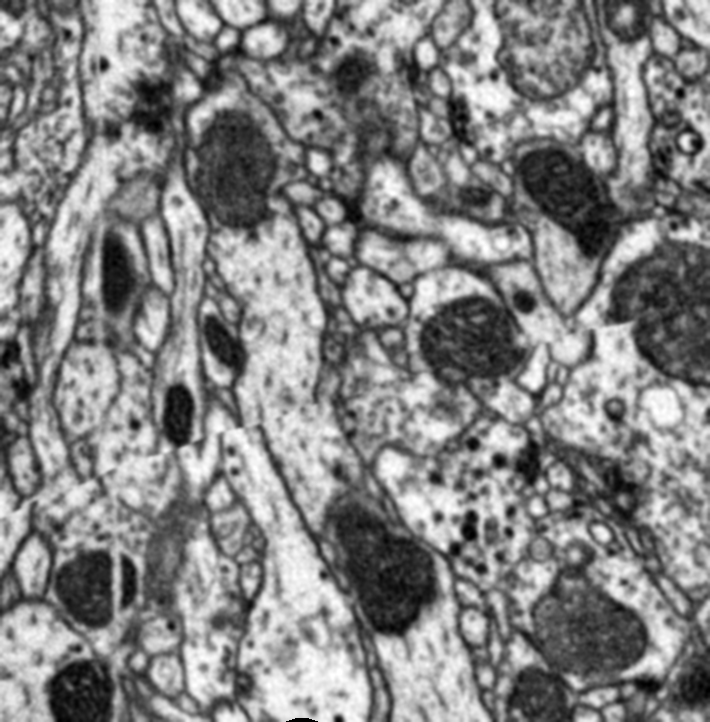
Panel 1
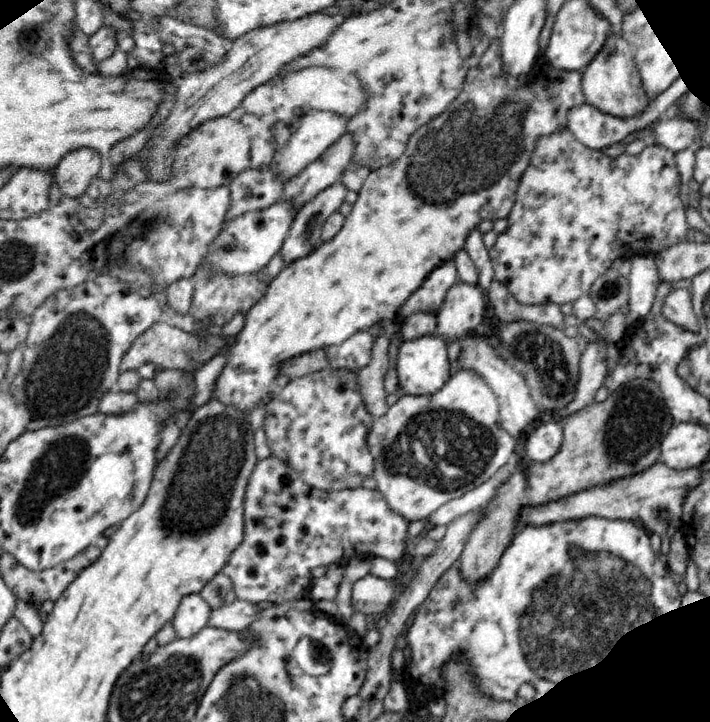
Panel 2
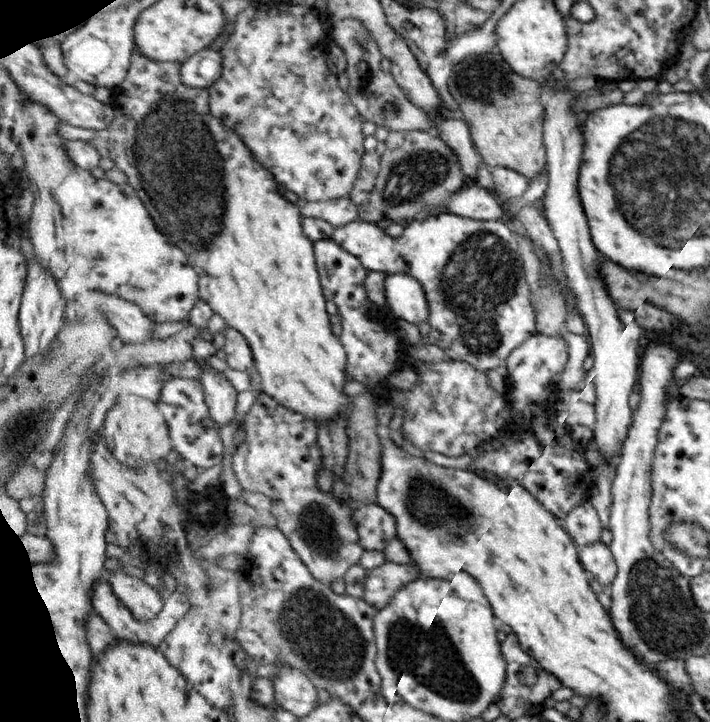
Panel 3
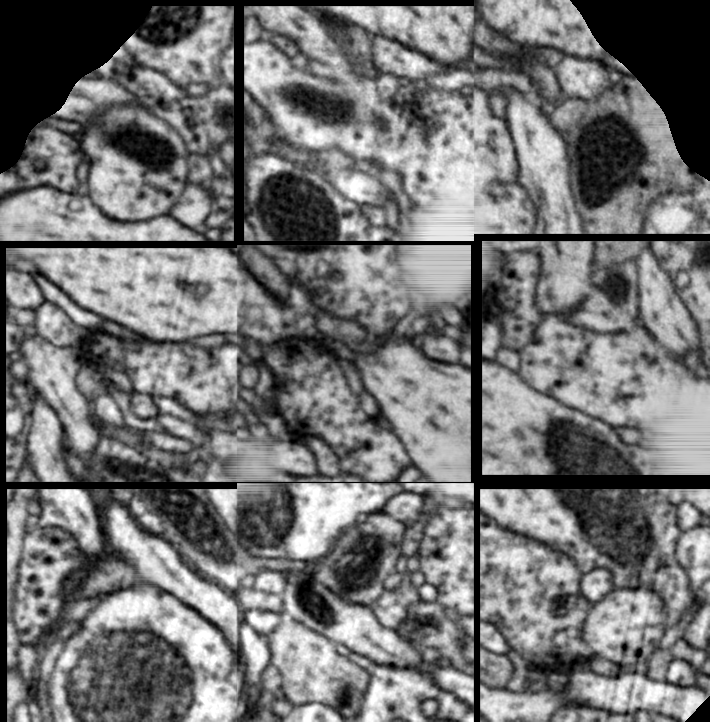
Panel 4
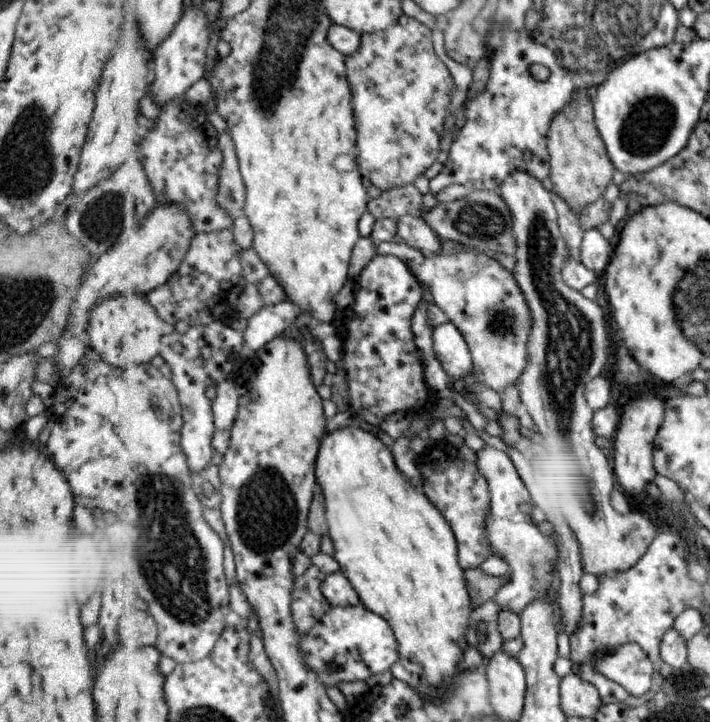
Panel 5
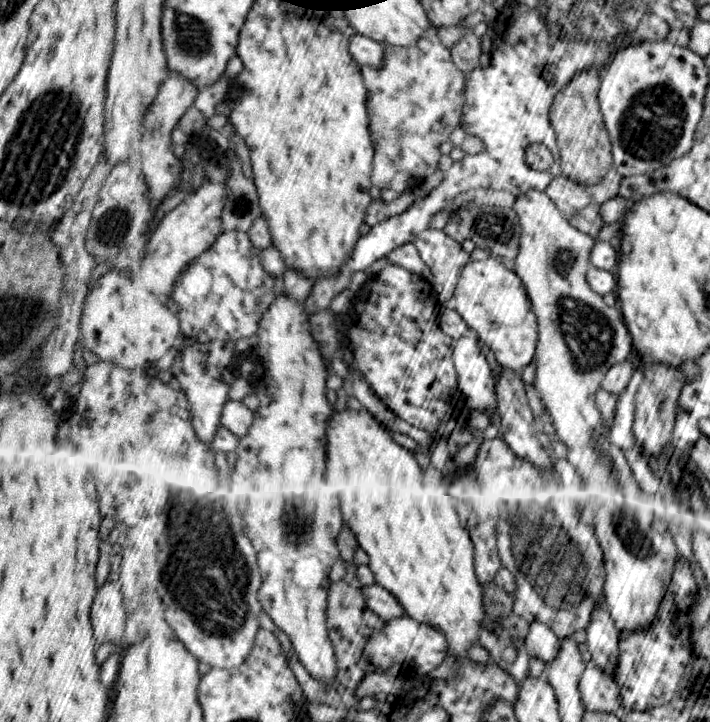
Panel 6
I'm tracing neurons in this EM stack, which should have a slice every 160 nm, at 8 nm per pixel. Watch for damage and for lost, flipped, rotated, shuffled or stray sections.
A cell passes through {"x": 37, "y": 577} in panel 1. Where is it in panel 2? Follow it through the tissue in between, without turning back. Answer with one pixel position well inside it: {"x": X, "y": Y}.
{"x": 27, "y": 192}

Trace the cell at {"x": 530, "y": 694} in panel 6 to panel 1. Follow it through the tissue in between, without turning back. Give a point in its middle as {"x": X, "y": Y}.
{"x": 476, "y": 626}

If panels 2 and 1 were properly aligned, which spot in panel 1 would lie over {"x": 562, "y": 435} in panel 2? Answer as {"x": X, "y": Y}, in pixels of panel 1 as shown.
{"x": 523, "y": 233}

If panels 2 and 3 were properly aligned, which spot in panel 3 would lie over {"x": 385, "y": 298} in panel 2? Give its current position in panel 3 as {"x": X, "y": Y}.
{"x": 318, "y": 309}

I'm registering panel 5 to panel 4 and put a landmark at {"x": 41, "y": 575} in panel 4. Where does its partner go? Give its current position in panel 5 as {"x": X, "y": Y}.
{"x": 700, "y": 452}

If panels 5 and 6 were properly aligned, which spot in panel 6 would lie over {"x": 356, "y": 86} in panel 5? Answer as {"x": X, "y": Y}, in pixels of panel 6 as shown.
{"x": 361, "y": 93}

